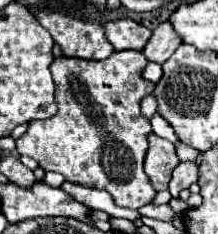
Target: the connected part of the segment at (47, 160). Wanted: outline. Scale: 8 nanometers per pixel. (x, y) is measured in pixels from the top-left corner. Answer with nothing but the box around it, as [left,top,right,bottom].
[16,50,154,210]

